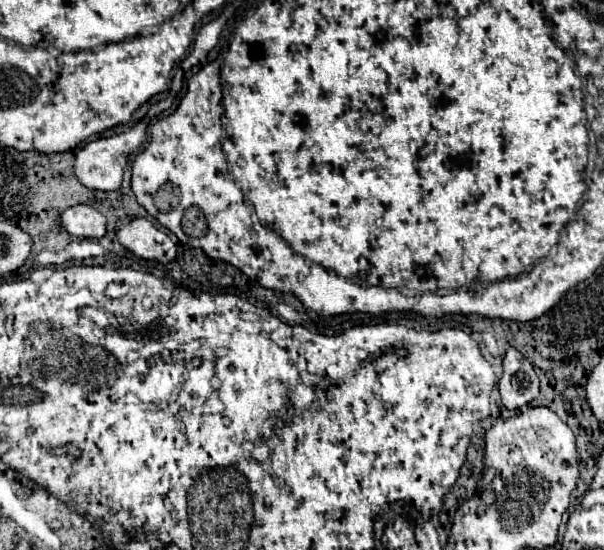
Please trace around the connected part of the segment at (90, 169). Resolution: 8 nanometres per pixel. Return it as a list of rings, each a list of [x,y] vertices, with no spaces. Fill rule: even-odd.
[[[153,109],[133,129],[119,133],[119,135],[113,135],[113,137],[99,137],[95,141],[89,141],[83,149],[79,149],[75,155],[75,175],[77,175],[79,183],[83,183],[83,185],[87,185],[87,189],[95,189],[95,191],[119,189],[121,181],[123,181],[123,171],[127,167],[127,161],[129,161],[129,155],[143,143],[151,115],[153,115]]]

